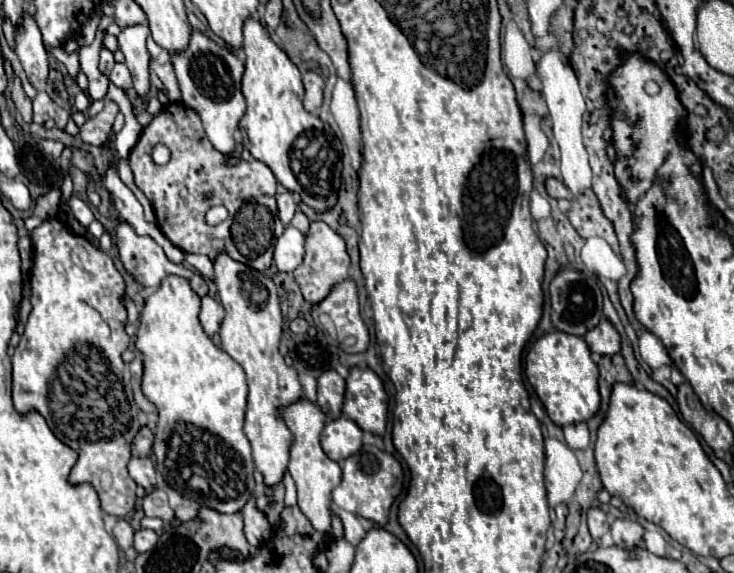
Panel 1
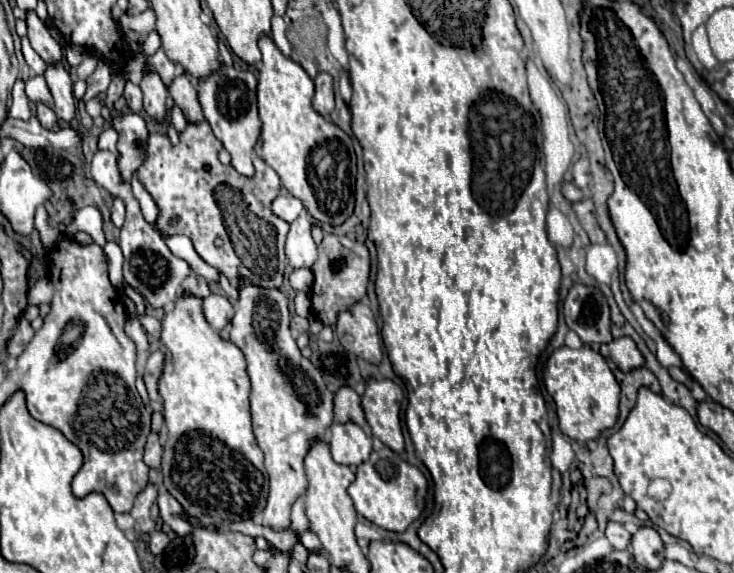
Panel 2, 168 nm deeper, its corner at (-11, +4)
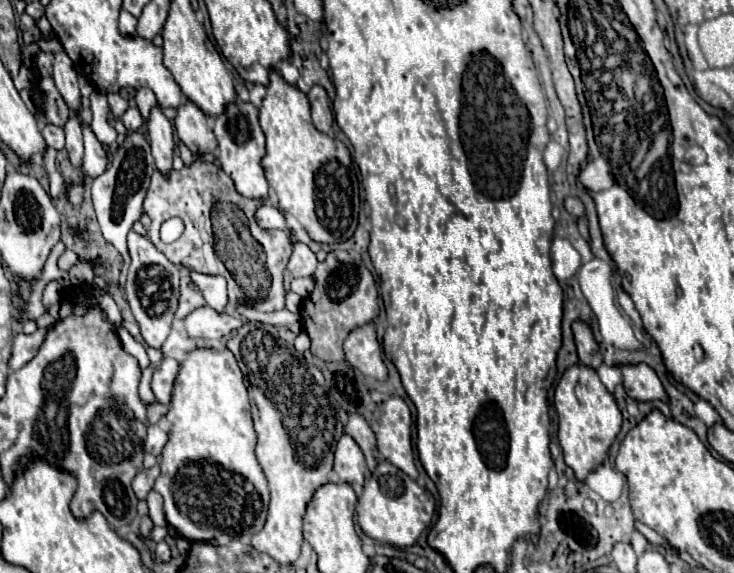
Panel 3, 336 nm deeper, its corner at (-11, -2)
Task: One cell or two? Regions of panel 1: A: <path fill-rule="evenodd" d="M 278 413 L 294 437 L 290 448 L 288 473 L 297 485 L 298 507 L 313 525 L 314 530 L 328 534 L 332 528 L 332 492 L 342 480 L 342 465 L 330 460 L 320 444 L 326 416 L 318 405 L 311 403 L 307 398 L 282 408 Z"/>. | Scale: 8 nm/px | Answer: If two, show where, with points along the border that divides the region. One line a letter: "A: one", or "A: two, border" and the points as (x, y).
A: one

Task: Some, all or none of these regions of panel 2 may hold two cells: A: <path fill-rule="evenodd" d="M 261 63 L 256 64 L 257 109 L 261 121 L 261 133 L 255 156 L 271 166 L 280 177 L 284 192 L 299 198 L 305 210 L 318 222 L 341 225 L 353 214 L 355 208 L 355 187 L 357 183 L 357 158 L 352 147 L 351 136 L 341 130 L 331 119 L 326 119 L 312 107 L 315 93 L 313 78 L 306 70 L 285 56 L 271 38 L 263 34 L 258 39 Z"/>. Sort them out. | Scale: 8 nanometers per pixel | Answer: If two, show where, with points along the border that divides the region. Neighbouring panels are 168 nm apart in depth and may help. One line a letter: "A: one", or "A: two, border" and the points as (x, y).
A: one

